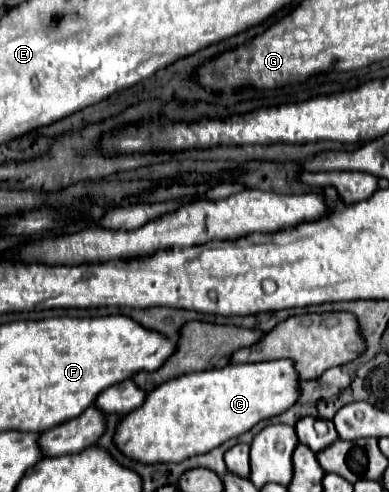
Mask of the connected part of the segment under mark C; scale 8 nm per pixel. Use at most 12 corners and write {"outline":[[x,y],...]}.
{"outline":[[291,359],[171,379],[115,443],[181,463],[299,399]]}

